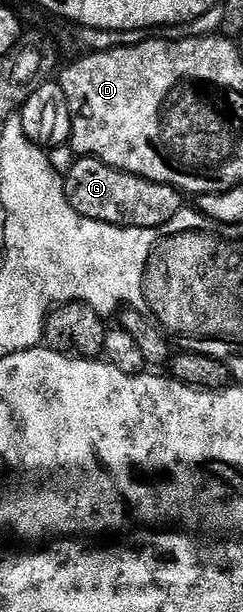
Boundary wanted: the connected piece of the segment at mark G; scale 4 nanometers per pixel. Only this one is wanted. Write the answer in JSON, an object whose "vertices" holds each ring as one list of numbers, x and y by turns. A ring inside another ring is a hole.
{"vertices":[[81,156,64,173,65,196,81,216,101,220,104,224,119,224,134,228,157,228,179,214,183,207,183,193,172,184,160,184,116,168,96,156]]}

